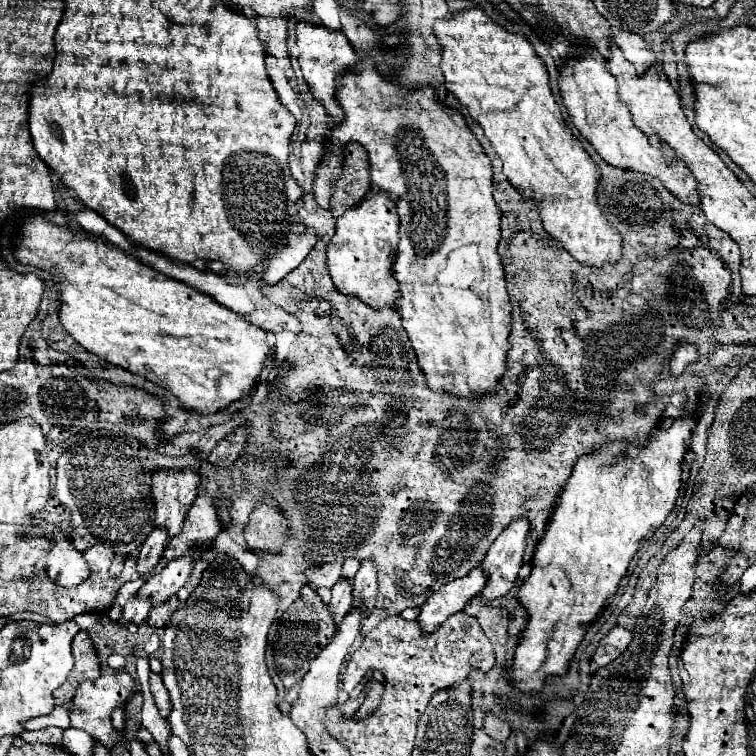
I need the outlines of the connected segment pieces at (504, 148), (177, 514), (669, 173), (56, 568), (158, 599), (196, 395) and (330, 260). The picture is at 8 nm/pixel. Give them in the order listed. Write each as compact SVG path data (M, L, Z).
M471 8L453 18L435 22L435 36L441 44L441 70L445 76L445 88L469 110L473 120L479 122L491 146L503 160L503 172L509 182L533 200L539 208L539 218L545 232L559 240L563 248L573 254L583 266L603 268L605 264L617 264L621 260L621 234L605 220L599 210L599 168L591 156L583 150L581 142L567 126L549 86L549 74L543 60L535 54L533 46L521 34L511 34L499 24L493 24L481 8Z
M155 470L153 472L153 508L155 526L167 530L167 540L177 536L183 520L197 498L199 476L191 470Z
M589 50L587 56L579 60L575 58L575 60L563 62L559 86L561 86L563 104L569 110L571 122L609 166L621 168L621 170L633 170L641 174L651 174L659 178L663 186L683 204L699 206L701 194L699 194L695 176L691 176L689 168L685 168L681 160L669 162L671 160L669 148L653 148L649 144L649 138L639 128L633 126L629 110L625 108L625 104L621 104L617 82L607 72L605 60L595 50Z
M57 530L51 544L53 550L49 554L47 576L55 584L61 584L63 588L71 588L85 582L91 576L89 564L85 562L83 554L67 540L65 532Z
M191 550L189 556L173 560L173 562L167 562L167 566L159 574L153 574L139 588L137 596L139 598L149 598L153 606L167 602L187 582L189 574L191 574L191 568L193 568L193 556L195 554L197 552Z
M39 214L21 218L15 236L15 260L41 268L55 278L63 276L59 298L59 320L63 328L87 352L101 356L113 366L145 376L153 384L169 390L179 398L179 404L185 410L197 414L223 412L234 401L251 392L259 383L266 360L275 358L275 350L265 336L265 330L255 328L243 316L231 314L231 310L215 302L211 296L147 266L137 256L107 244L99 236L79 228L59 226Z
M371 192L357 206L349 208L335 228L335 236L327 246L327 270L341 294L357 296L371 308L395 306L399 300L397 280L391 274L393 258L399 244L399 216L387 192Z

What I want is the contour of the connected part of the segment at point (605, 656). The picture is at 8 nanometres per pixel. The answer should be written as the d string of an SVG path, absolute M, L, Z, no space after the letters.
M613 626L609 630L609 634L599 642L597 650L595 650L595 656L593 656L593 662L597 668L603 668L605 664L609 664L613 658L617 658L625 648L627 644L631 642L633 634L621 626Z

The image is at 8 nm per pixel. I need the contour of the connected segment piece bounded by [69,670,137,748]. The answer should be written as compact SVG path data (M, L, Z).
M119 670L115 674L103 674L97 680L87 680L77 688L77 694L73 698L73 706L77 706L77 712L71 712L71 726L73 728L81 728L87 734L91 734L93 738L97 738L99 742L103 742L107 748L111 748L117 742L125 740L125 732L115 732L111 726L111 712L115 708L123 708L127 706L127 698L131 696L133 688L135 688L137 680L133 680L129 676L127 670Z

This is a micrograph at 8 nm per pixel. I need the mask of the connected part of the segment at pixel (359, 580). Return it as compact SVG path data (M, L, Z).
M365 560L353 578L353 604L357 600L365 600L365 616L367 618L375 606L375 596L377 596L377 570L371 564L371 560Z

